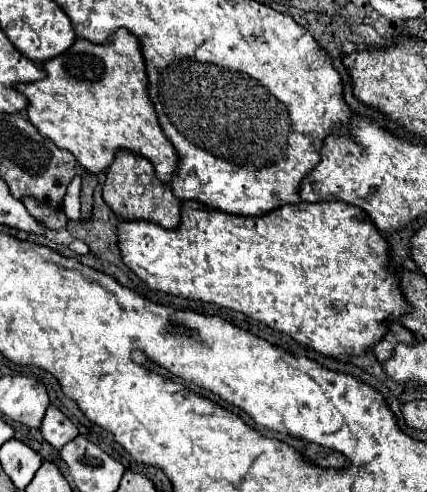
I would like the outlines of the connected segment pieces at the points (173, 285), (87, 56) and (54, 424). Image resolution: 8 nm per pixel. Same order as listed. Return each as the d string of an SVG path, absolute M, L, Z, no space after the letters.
M182 201L182 219L176 229L164 229L150 221L120 221L118 225L118 249L122 261L154 291L164 291L178 297L198 299L206 303L216 303L220 307L228 307L234 311L240 311L256 321L266 323L268 327L290 335L294 341L302 345L310 345L314 351L326 355L326 357L338 357L338 355L358 355L378 343L384 333L388 331L388 323L396 321L400 315L406 313L408 305L402 297L398 279L388 269L388 243L380 237L374 223L366 217L366 213L350 203L344 201L318 201L318 203L306 203L300 201L296 205L284 205L270 213L264 213L260 217L238 217L230 213L222 213L218 209L206 207L200 201Z
M118 29L116 35L102 45L94 45L78 37L70 49L66 49L62 55L54 59L40 63L40 67L46 71L46 77L42 81L20 83L16 85L16 89L26 95L28 119L42 135L46 135L58 147L70 151L76 157L76 161L90 173L106 171L116 151L128 149L132 153L144 155L154 165L158 179L164 183L170 183L178 163L178 155L174 153L172 143L162 135L154 105L148 99L146 71L144 71L144 61L140 53L140 43L130 31Z
M54 405L48 407L46 417L44 417L40 429L42 429L44 439L52 447L56 447L56 449L62 449L68 441L72 441L74 437L78 437L76 425L60 409L56 409Z

